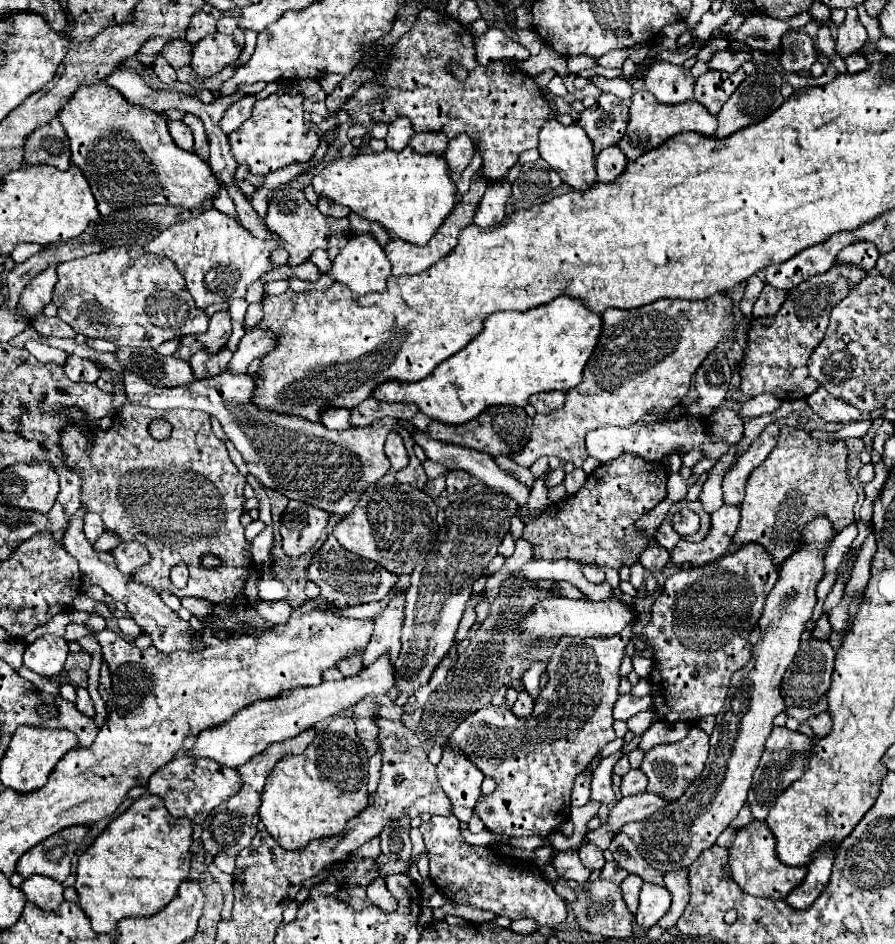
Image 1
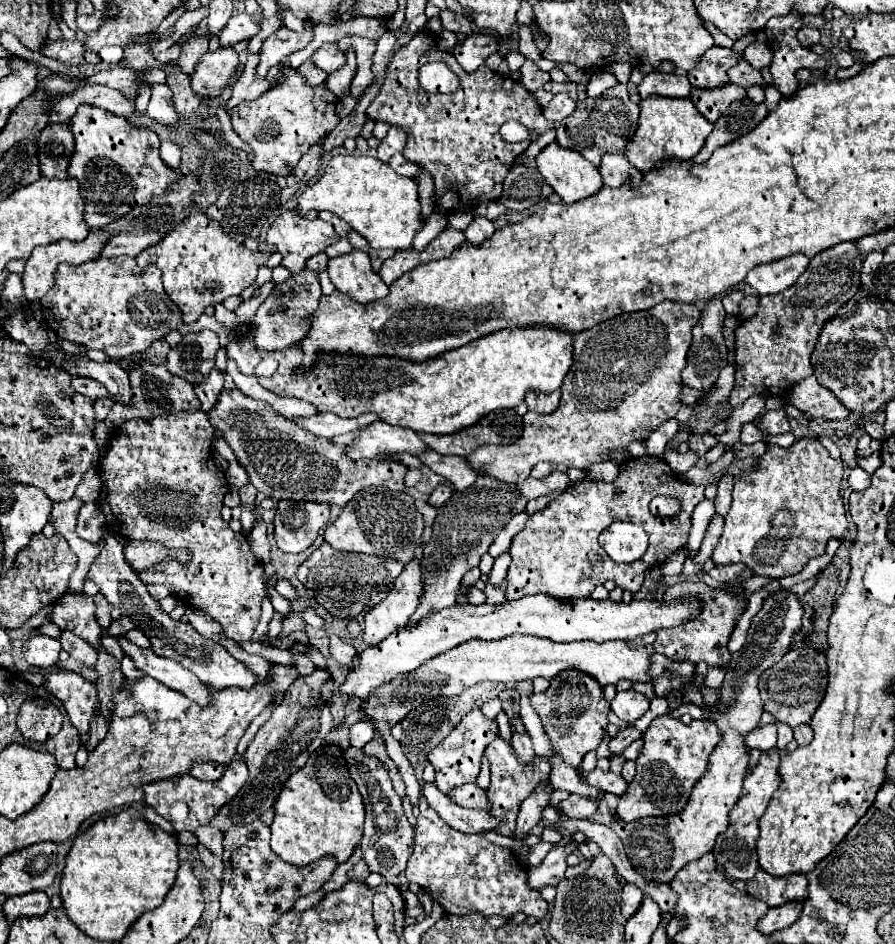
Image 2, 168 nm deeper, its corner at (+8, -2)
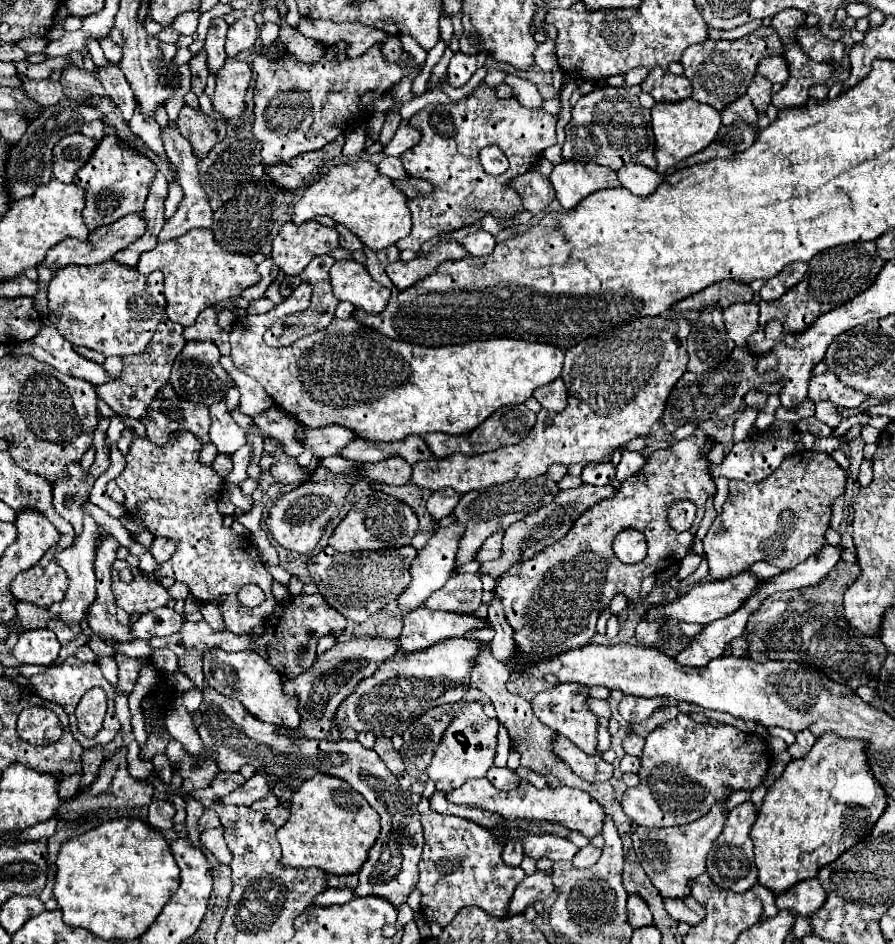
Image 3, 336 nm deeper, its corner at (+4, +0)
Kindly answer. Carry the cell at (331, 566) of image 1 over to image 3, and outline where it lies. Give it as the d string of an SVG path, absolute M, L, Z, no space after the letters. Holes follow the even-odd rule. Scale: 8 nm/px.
M327 546L309 560L307 570L315 584L319 586L319 592L323 594L327 604L331 604L331 608L335 608L351 622L365 622L371 614L381 610L385 604L397 600L401 592L405 592L405 588L411 582L409 568L415 556L417 550L413 546L367 550L355 554L341 554Z

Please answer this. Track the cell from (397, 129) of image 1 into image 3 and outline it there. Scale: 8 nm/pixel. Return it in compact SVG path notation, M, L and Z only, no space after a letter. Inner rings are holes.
M403 124L395 132L393 140L385 146L385 156L401 156L409 148L413 148L419 140L421 140L421 132L417 128L413 128L411 124Z

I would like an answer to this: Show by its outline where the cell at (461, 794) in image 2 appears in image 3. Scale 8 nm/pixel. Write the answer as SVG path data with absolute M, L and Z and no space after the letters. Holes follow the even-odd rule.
M477 778L477 780L467 780L463 786L459 786L455 792L447 794L451 802L455 804L475 804L475 806L483 806L491 812L499 812L503 818L507 820L539 820L539 822L549 822L549 824L559 824L567 830L575 830L581 832L585 838L593 838L599 836L603 830L603 822L605 822L605 814L599 806L599 802L591 796L587 796L587 792L579 790L579 788L567 788L567 786L559 786L559 788L535 788L533 784L527 784L527 780L519 780L517 788L513 790L497 790L487 778Z

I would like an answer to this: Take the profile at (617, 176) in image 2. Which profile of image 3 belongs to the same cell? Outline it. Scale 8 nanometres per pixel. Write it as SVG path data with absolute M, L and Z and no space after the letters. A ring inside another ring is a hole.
M625 164L623 168L617 170L617 176L619 176L621 186L631 190L637 196L649 196L663 182L661 174L639 164L631 164L631 166Z

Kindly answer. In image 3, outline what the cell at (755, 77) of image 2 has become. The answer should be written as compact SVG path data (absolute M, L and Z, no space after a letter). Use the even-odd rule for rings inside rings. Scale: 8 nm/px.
M757 74L755 82L751 82L751 88L747 90L747 96L751 98L757 112L765 112L767 106L771 104L771 82Z

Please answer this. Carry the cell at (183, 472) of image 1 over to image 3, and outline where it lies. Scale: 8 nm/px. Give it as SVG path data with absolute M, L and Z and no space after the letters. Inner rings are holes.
M181 432L177 442L167 442L163 448L151 444L149 438L137 438L125 456L127 466L115 478L115 484L125 494L123 510L127 516L143 520L155 536L179 542L175 556L171 556L171 560L155 572L157 578L185 582L199 602L219 600L227 630L235 634L249 634L255 626L263 624L267 616L271 616L271 608L277 604L271 594L273 578L259 560L253 542L239 536L233 528L223 526L223 516L217 510L223 478L213 472L211 466L197 462L199 450L199 440L195 440L189 432ZM245 584L257 584L265 592L265 602L261 606L245 608L239 604L237 592Z

